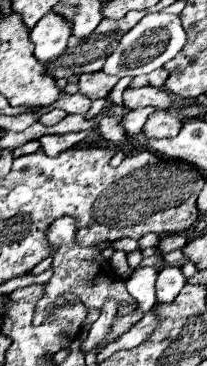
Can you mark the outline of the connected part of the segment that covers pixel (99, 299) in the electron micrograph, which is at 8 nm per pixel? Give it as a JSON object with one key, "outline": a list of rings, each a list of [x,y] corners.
{"outline":[[[64,216],[64,218],[56,218],[56,222],[52,222],[52,226],[48,226],[46,230],[46,240],[48,244],[54,248],[52,254],[52,278],[44,284],[44,294],[42,298],[36,302],[36,326],[40,326],[40,322],[44,322],[48,306],[60,308],[66,306],[66,294],[72,294],[74,298],[78,298],[86,308],[102,308],[104,302],[114,300],[114,302],[122,302],[122,306],[118,308],[116,316],[126,316],[126,314],[134,314],[138,304],[132,302],[132,296],[126,290],[126,280],[118,278],[110,266],[110,262],[102,256],[100,250],[96,250],[96,246],[78,246],[76,244],[76,222],[72,216]]]}

